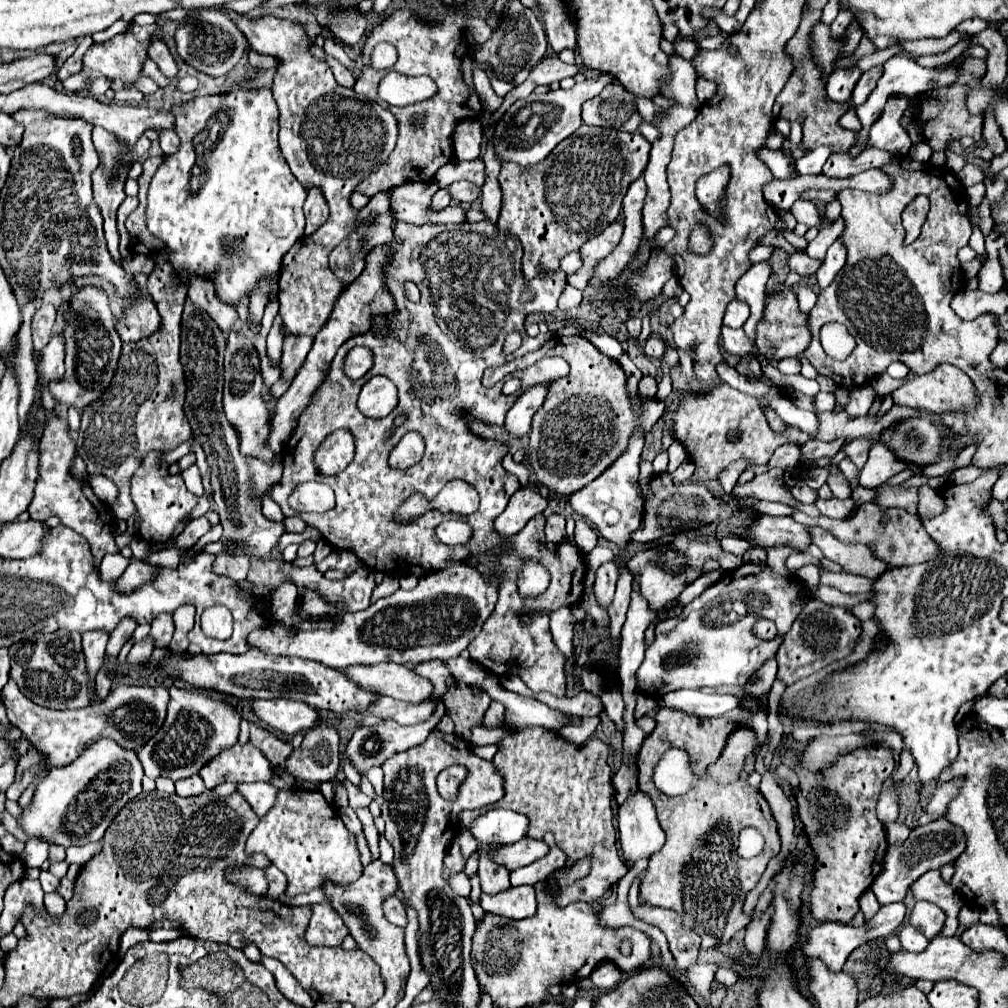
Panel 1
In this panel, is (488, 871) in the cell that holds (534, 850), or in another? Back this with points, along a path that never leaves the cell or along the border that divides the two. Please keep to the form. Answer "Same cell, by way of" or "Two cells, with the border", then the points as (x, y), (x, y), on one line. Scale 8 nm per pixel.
Two cells, with the border (501, 845), (498, 849), (492, 850), (491, 861), (494, 861), (499, 865), (503, 865), (503, 867), (506, 867), (510, 872)

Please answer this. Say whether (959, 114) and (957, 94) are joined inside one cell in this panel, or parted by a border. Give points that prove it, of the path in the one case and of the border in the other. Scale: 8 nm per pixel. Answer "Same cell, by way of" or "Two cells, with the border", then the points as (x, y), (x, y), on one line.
Same cell, by way of (955, 105)

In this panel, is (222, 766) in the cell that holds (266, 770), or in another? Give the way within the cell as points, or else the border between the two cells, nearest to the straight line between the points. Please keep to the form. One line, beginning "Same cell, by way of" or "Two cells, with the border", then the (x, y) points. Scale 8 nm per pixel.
Same cell, by way of (244, 768)

